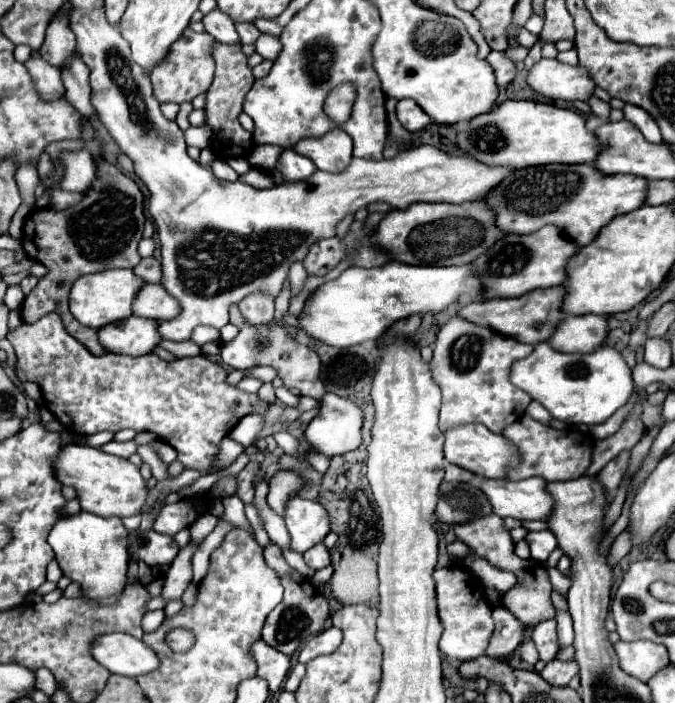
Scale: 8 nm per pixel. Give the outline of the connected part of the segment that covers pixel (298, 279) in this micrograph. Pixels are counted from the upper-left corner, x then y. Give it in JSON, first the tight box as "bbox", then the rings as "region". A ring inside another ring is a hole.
{"bbox":[288,262,308,294],"region":[[[294,262],[294,264],[290,266],[290,274],[288,274],[288,280],[290,280],[290,288],[292,288],[292,294],[294,294],[294,292],[298,292],[298,290],[302,288],[302,284],[304,284],[306,276],[308,276],[308,272],[306,272],[306,268],[304,268],[304,264],[302,264],[302,262]]]}

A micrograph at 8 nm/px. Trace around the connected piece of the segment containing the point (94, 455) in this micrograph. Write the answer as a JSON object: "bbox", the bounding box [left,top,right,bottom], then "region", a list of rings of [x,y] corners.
{"bbox":[56,444,148,516],"region":[[[70,444],[62,448],[62,458],[56,464],[56,476],[62,484],[72,484],[78,492],[80,508],[98,516],[134,516],[142,512],[142,506],[148,500],[148,484],[140,474],[140,468],[126,458],[110,456],[98,448]]]}

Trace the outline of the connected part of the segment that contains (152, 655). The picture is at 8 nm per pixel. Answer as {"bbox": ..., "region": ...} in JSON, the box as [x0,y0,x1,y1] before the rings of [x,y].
{"bbox":[92,632,160,678],"region":[[[124,632],[98,636],[92,644],[92,656],[112,674],[130,678],[150,674],[160,666],[160,658],[150,646]]]}

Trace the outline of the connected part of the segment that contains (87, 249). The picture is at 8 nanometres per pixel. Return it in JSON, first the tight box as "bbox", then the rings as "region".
{"bbox":[22,160,144,356],"region":[[[106,160],[96,162],[96,180],[86,190],[82,202],[68,210],[36,210],[24,222],[22,246],[32,260],[42,262],[48,268],[48,274],[40,278],[38,286],[26,296],[22,304],[24,322],[36,322],[50,312],[58,312],[66,330],[84,346],[90,348],[96,356],[104,354],[104,348],[98,342],[96,330],[92,328],[70,328],[68,312],[68,292],[72,282],[82,274],[102,272],[108,268],[134,268],[140,262],[138,242],[144,232],[144,196],[138,184],[126,176],[116,166]]]}

